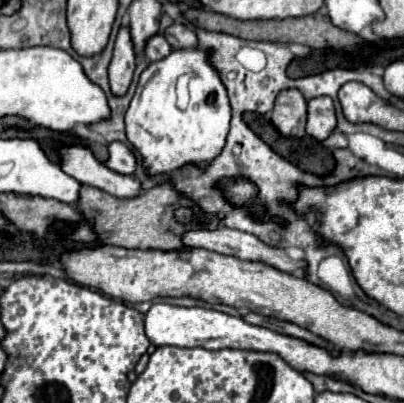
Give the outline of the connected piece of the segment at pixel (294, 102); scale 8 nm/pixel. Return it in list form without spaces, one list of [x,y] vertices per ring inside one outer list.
[[[290,88],[282,90],[276,98],[272,110],[272,122],[280,130],[280,134],[290,138],[302,138],[306,132],[306,100],[304,96]]]

